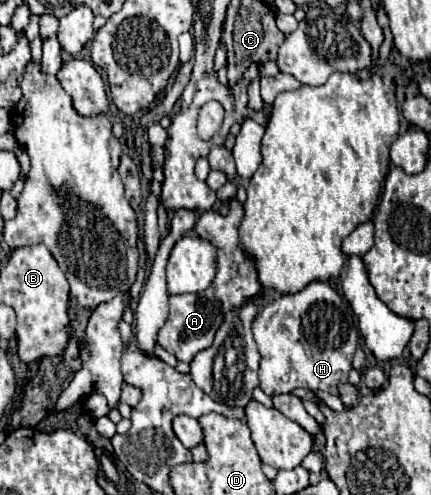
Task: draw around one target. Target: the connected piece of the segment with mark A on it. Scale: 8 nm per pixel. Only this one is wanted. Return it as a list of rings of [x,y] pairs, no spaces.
[[[238,200],[230,202],[228,216],[220,216],[218,212],[204,212],[196,222],[196,234],[208,242],[212,242],[218,248],[218,272],[212,284],[204,292],[196,294],[174,294],[170,296],[170,314],[166,324],[158,332],[158,344],[172,352],[182,362],[192,362],[192,358],[200,352],[212,346],[214,332],[222,324],[224,312],[238,308],[244,304],[244,300],[256,298],[262,294],[262,286],[256,278],[256,268],[250,258],[244,256],[240,248],[238,238],[238,226],[244,216],[244,208]]]

